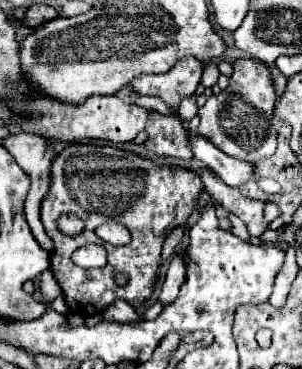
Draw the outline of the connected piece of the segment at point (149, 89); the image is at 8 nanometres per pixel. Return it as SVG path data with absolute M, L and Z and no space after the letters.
M193 55L179 59L173 67L173 71L167 71L163 75L141 75L131 83L131 89L139 95L151 95L161 97L171 113L177 115L179 103L193 95L197 85L201 83L203 63L193 59Z

